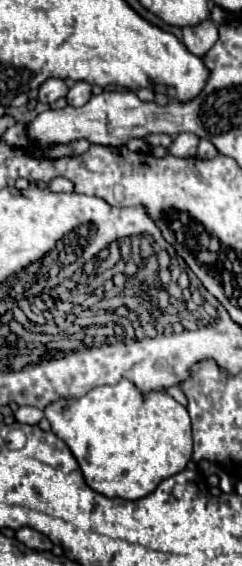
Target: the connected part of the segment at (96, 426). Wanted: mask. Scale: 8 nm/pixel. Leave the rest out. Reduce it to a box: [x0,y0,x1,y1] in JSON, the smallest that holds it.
[46,379,192,499]

